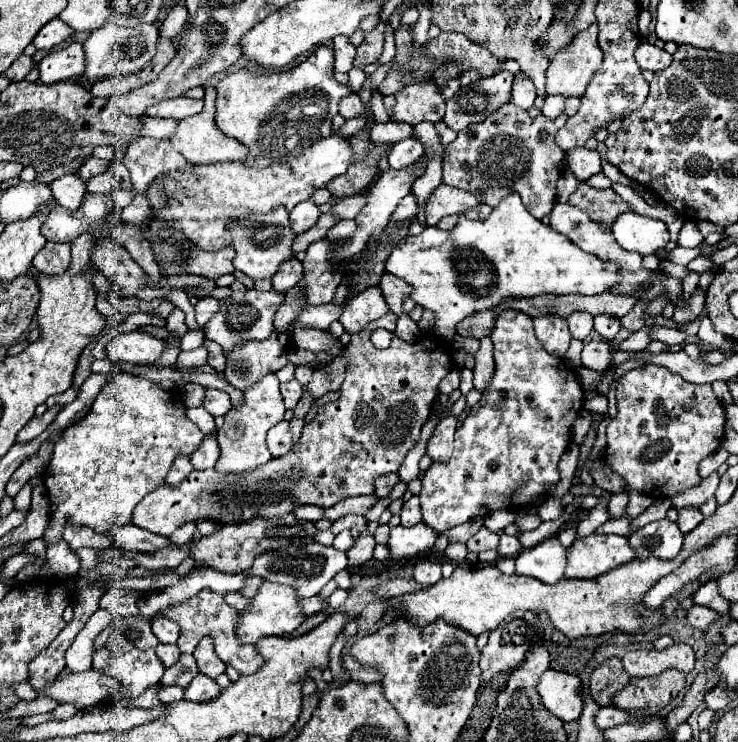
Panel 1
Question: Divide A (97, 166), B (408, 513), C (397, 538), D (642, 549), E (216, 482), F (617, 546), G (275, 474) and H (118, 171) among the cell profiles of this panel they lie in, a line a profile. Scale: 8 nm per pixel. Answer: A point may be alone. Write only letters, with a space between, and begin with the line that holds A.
A
B
C
D
E G
F
H

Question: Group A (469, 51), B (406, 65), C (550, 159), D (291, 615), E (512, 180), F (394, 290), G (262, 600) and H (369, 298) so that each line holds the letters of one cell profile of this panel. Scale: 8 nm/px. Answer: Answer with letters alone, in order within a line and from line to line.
A B
C E
D G
F
H

